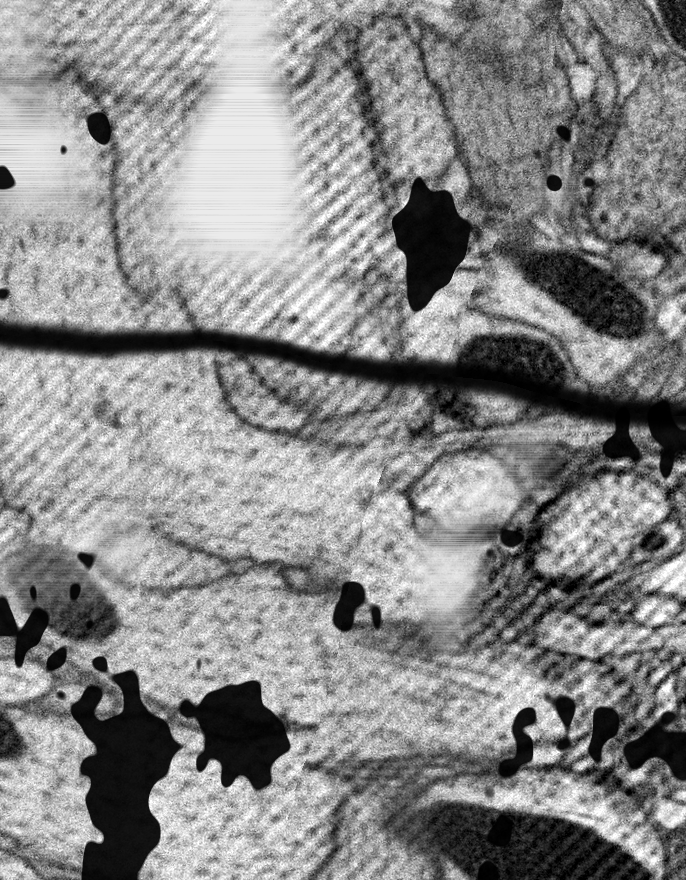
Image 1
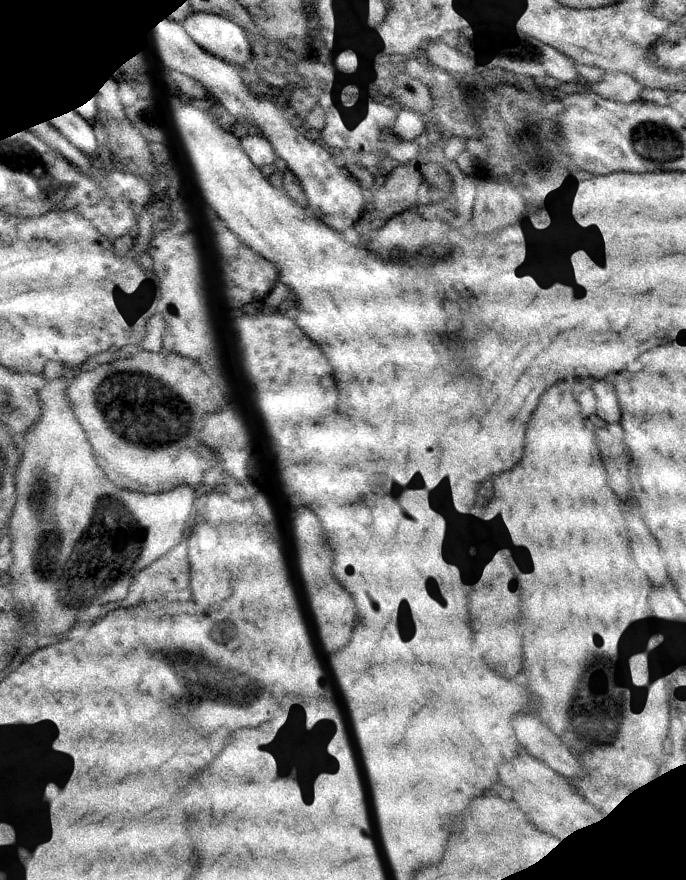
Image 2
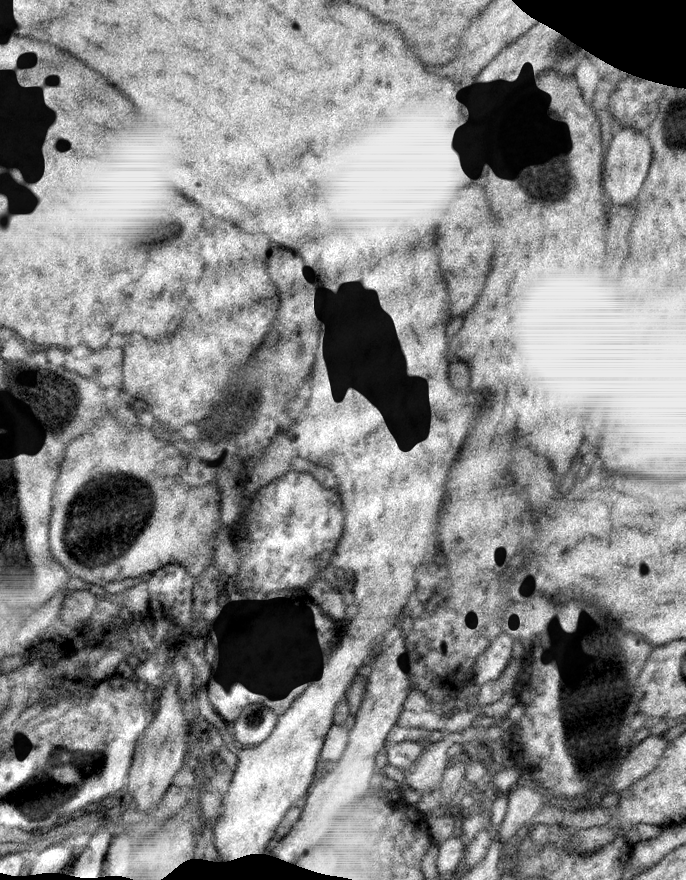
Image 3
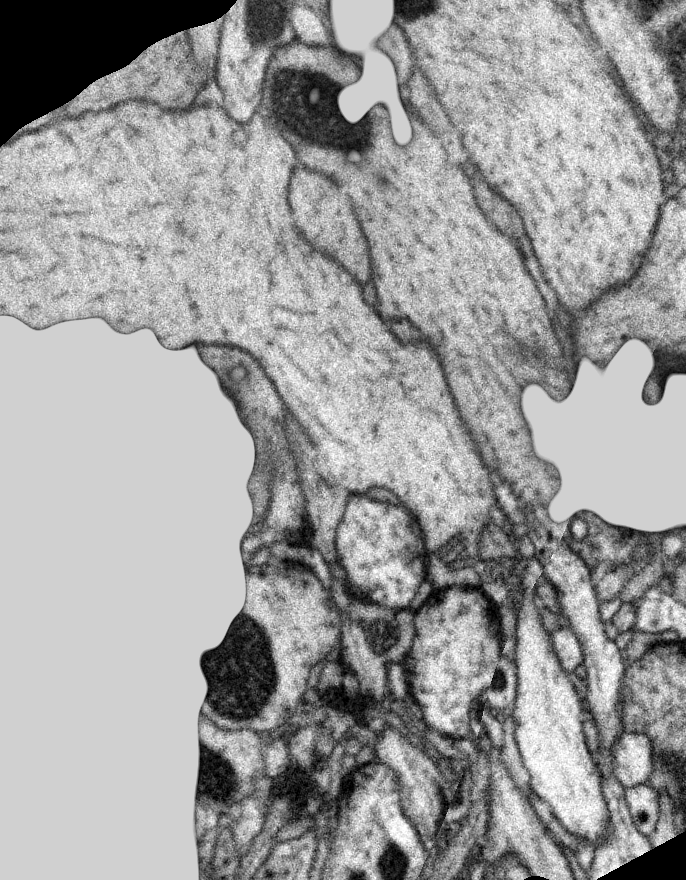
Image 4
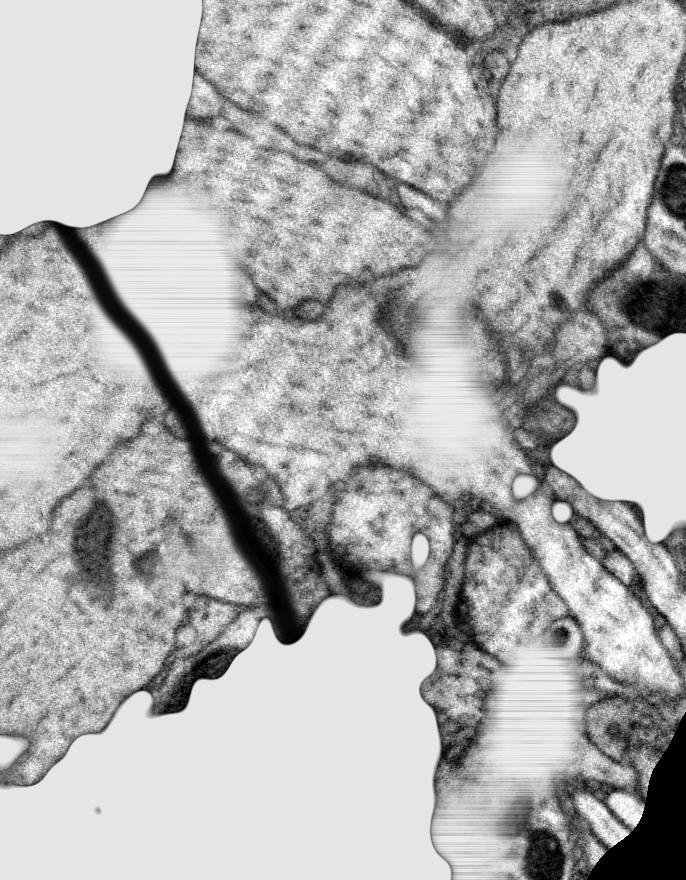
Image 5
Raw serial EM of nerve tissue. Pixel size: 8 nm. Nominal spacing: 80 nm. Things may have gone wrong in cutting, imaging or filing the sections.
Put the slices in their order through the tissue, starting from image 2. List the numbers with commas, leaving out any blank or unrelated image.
2, 5, 3, 4, 1

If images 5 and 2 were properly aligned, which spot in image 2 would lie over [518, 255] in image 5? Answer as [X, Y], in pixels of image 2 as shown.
[566, 295]

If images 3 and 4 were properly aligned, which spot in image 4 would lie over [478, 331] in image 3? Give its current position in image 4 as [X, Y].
[389, 281]

